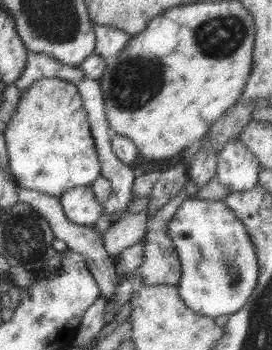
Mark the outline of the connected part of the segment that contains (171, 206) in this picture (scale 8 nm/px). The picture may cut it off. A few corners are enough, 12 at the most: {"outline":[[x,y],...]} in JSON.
{"outline":[[186,187],[148,216],[143,262],[132,277],[177,285],[181,263],[168,222]]}

